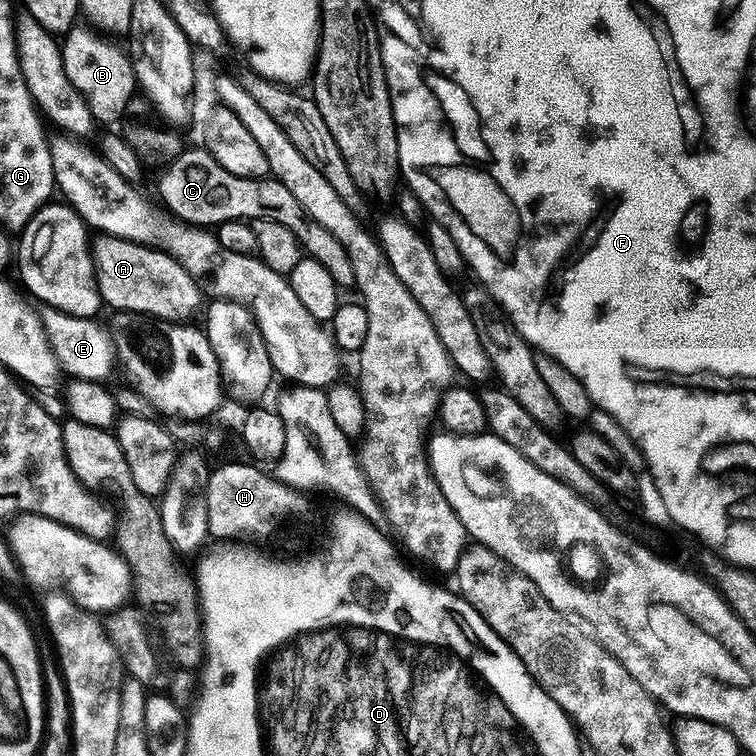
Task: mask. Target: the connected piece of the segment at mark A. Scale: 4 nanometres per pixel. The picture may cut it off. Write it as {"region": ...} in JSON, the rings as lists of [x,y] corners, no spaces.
{"region":[[[97,235],[91,241],[92,264],[96,268],[96,285],[101,301],[116,312],[135,312],[137,316],[153,320],[188,322],[200,308],[200,288],[197,277],[186,271],[168,252],[147,244],[136,244],[117,236]]]}

